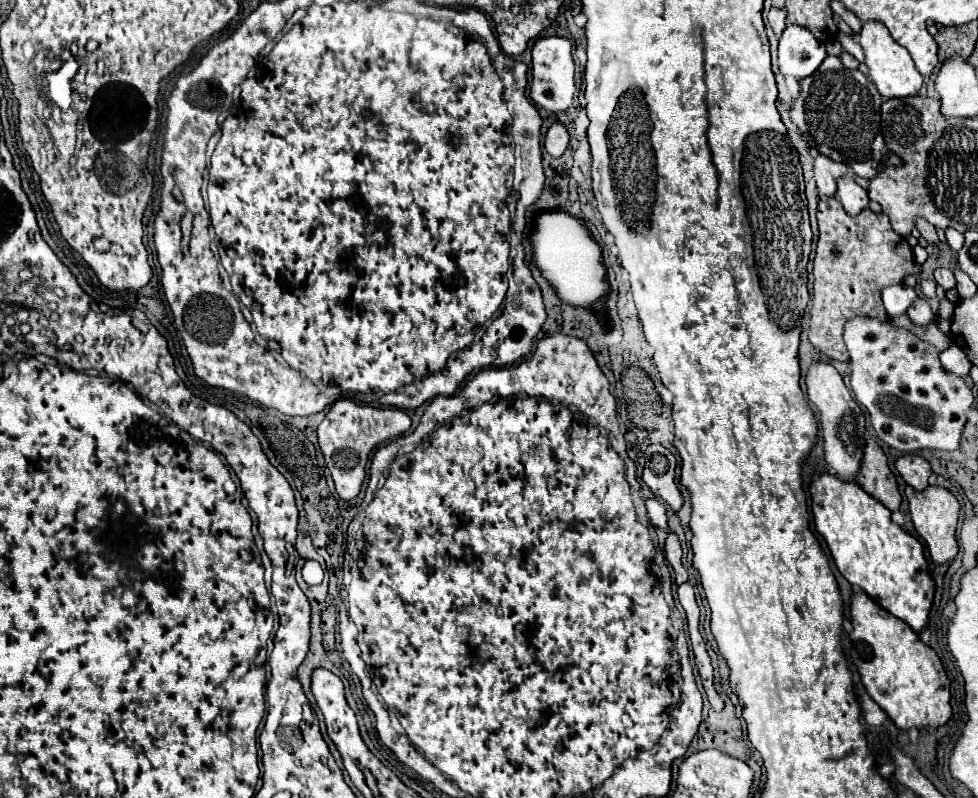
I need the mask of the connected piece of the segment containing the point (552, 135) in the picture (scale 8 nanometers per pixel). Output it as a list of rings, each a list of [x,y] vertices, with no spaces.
[[[555,123],[549,127],[545,135],[545,149],[551,157],[561,157],[569,145],[569,131],[563,123]]]

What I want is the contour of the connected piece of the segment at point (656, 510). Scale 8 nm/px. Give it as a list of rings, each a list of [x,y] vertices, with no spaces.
[[[647,499],[645,503],[647,503],[647,513],[649,513],[651,523],[653,523],[657,529],[667,531],[667,515],[665,515],[665,507],[663,507],[657,499]]]

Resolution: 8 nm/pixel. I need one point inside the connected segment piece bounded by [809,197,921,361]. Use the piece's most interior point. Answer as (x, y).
(857, 257)

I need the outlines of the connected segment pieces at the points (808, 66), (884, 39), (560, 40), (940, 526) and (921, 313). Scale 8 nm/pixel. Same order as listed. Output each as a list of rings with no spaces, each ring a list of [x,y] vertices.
[[[787,25],[779,39],[779,67],[783,75],[803,79],[813,75],[827,57],[825,45],[817,41],[809,29],[801,25]]]
[[[865,21],[859,35],[857,35],[859,45],[865,51],[865,63],[869,67],[869,75],[875,83],[875,87],[879,89],[879,93],[889,99],[889,97],[909,97],[909,95],[917,95],[921,85],[923,85],[923,77],[917,71],[909,51],[905,47],[901,47],[897,41],[893,41],[889,29],[879,23],[879,21]]]
[[[541,37],[533,45],[533,83],[531,83],[531,99],[535,105],[551,111],[561,113],[567,111],[573,103],[575,93],[575,65],[571,55],[571,41],[567,37]]]
[[[907,485],[905,495],[907,495],[907,501],[909,501],[909,515],[913,519],[915,531],[927,543],[931,561],[937,563],[937,565],[953,561],[957,551],[959,551],[957,539],[955,539],[955,529],[957,529],[961,505],[959,505],[957,497],[951,491],[947,491],[945,487],[941,487],[941,485],[929,485],[923,491],[915,491],[913,487]]]
[[[917,299],[917,303],[907,311],[907,315],[915,325],[923,325],[923,327],[935,321],[935,315],[925,299]]]

